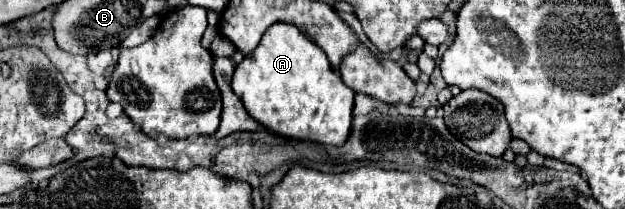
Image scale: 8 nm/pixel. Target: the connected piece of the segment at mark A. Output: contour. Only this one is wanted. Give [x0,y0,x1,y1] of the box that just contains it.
[231,23,353,145]

